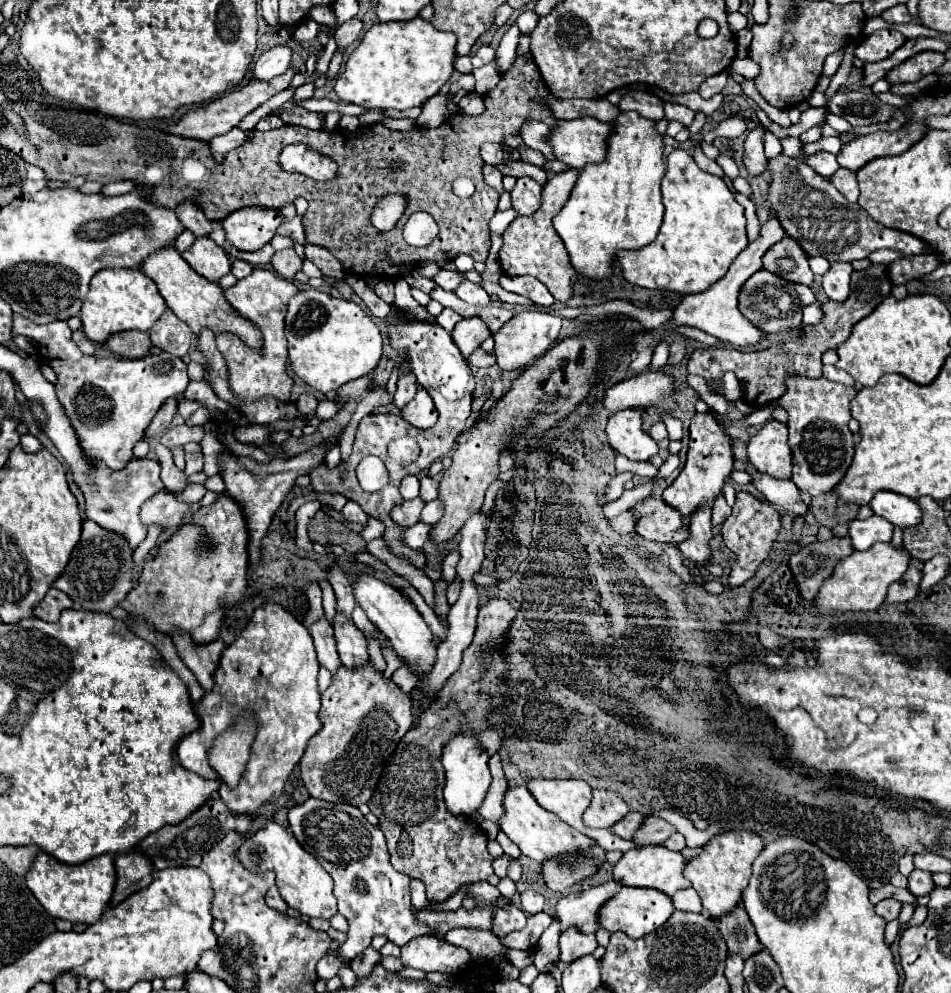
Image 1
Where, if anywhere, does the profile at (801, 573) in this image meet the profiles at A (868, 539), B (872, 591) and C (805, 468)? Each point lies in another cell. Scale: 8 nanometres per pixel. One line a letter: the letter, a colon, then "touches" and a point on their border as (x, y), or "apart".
A: touches (851, 542)
B: touches (831, 573)
C: apart

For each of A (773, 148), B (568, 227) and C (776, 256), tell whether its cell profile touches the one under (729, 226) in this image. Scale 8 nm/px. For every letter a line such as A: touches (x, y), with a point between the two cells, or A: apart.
A: apart
B: touches (662, 218)
C: apart

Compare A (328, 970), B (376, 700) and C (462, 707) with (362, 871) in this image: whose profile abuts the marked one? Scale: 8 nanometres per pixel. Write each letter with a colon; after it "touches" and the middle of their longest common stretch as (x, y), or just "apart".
A: touches (341, 957)
B: touches (334, 802)
C: touches (389, 854)

